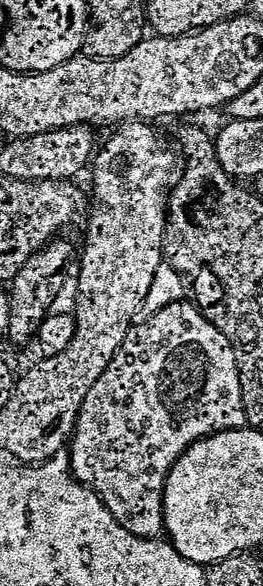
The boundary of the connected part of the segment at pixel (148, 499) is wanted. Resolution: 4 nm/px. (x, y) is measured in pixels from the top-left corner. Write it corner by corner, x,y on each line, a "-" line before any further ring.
183,300
164,308
164,312
156,312
152,320
135,325
128,332
120,352
112,360
110,367
100,376
100,380
88,392
82,410
78,414
78,423
74,426
74,437
68,443
68,469
75,482
87,490
94,491
99,500
108,508
110,515
119,522
124,529
132,532
134,538
158,540
163,537
166,529
166,513
164,512
164,498
166,496
166,481
174,466
185,454
193,449
198,442
210,438
213,434
223,434
226,430
240,430
247,425
246,405
242,395
242,372
238,364
238,351
217,328
202,315
202,311
193,301

